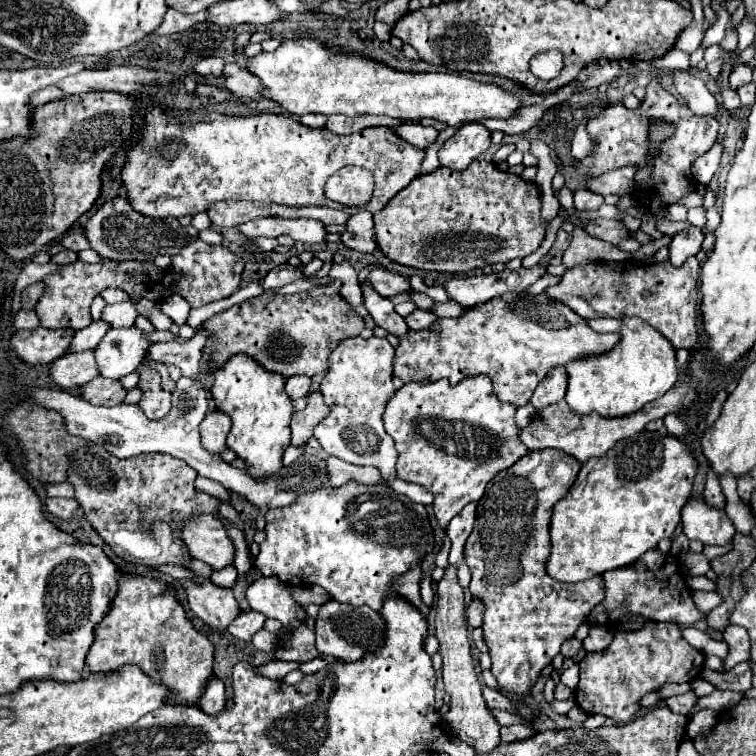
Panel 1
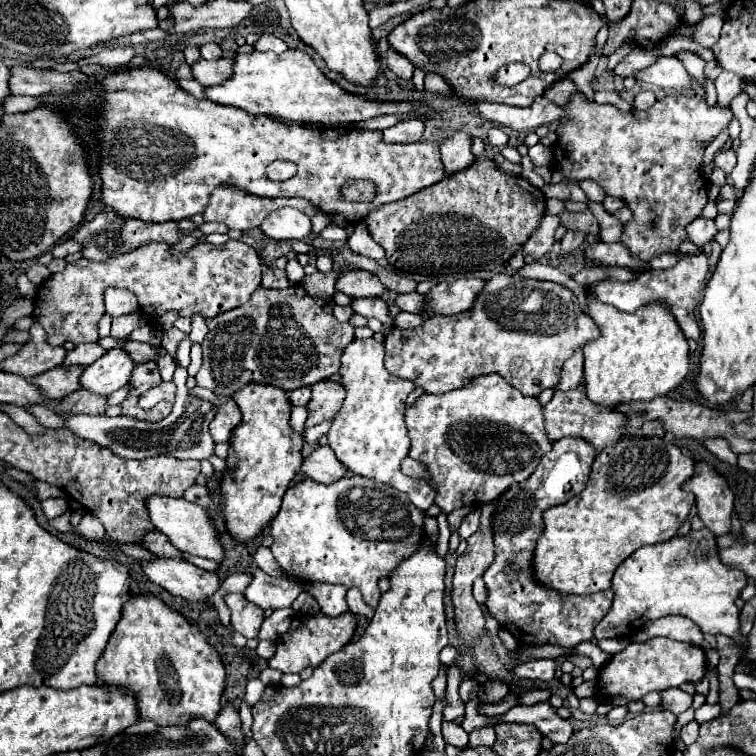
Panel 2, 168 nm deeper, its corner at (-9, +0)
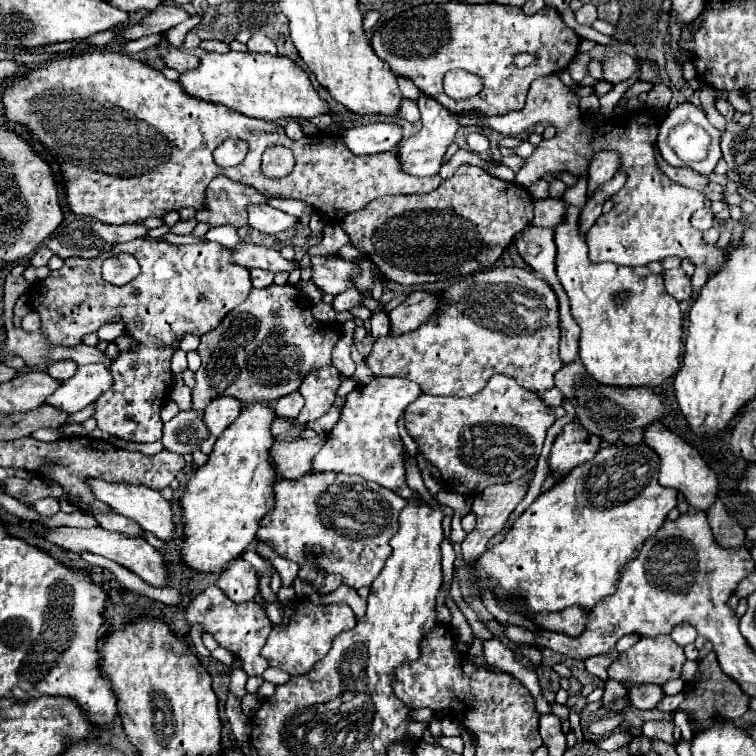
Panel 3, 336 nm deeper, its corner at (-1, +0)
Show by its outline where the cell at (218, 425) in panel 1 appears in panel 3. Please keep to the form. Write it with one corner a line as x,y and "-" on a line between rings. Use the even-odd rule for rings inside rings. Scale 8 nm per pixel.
218,397
204,409
204,423
212,437
218,437
240,413
242,403
234,397

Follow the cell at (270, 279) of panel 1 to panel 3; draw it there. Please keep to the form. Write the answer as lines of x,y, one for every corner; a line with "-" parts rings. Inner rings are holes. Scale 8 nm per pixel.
252,269
250,277
252,277
254,287
270,287
274,283
274,273
264,271
264,269

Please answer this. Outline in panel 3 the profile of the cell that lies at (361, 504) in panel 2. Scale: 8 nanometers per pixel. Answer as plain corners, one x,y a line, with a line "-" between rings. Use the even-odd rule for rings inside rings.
330,471
308,473
308,477
296,479
296,481
280,479
274,483
274,493
276,493
276,505
260,523
260,529
258,529
260,541
268,543
276,551
276,555
290,559
298,565
314,561
318,569
322,569
326,573
342,575
342,581
354,589
372,585
372,581
378,577
380,569
384,567
386,559
390,557
388,541
398,531
398,515
400,515
402,507
406,505
406,499
402,499
394,491
384,489
382,485
376,485
362,477
330,473
-
308,547
322,547
322,553
308,555
306,553

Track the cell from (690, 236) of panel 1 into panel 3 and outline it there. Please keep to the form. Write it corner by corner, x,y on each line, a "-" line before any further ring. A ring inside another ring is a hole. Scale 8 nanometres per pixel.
698,209
694,215
692,215
692,227
694,229
698,229
698,231
708,231
710,227
712,227
712,219
714,219
714,215
712,215
712,211
710,209

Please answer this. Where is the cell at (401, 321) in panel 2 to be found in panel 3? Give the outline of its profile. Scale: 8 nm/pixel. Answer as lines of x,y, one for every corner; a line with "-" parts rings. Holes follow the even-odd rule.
384,311
374,313
372,319
370,319
370,325
372,325
370,333
372,333
374,339
378,339
382,335
388,335
390,333
390,317
388,317
388,313
384,313

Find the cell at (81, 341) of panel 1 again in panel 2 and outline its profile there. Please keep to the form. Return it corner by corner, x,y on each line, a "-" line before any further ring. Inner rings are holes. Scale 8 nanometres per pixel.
82,343
78,345
74,351
70,351
66,357
64,357
64,367
70,367
70,365
82,365
82,367
88,367
92,365
100,355
104,355
106,351
98,345
98,343

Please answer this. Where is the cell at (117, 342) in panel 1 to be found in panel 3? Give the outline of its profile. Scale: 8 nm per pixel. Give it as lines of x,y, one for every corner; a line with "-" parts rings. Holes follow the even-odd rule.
82,365
78,367
76,375
70,377
68,381
62,383
62,387
52,393
46,403
68,411
76,413
84,409
88,403
96,401
104,391
112,387
112,373
104,365

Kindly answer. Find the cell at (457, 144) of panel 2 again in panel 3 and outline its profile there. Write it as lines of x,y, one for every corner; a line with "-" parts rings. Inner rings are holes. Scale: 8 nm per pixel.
424,93
418,99
418,107
420,107
420,115
422,115
422,129
414,137
408,137
408,139
400,141
398,155
400,155
400,161
404,163
406,173
416,175
416,177
438,175
440,165
442,165
444,155
446,155
446,149
456,137
456,129
458,129
457,116
456,113
442,107
434,97
428,97

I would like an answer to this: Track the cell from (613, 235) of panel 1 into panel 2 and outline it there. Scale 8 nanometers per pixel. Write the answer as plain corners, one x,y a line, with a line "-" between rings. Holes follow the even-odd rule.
590,209
586,211
580,211
580,213
570,213
570,211
562,211
558,215
560,223
566,227
566,229
572,229
572,231
586,231
590,235
598,235
600,227
596,223
596,219
592,217

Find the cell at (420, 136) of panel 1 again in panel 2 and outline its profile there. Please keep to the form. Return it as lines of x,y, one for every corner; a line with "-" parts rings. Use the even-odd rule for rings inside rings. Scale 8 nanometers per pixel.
406,119
406,121
398,121
394,127
384,129
382,139
384,143
416,143
420,141
422,133
424,133
422,119

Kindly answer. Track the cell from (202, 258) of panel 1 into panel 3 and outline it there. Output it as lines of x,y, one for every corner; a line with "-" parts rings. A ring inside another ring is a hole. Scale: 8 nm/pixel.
142,237
142,239
116,245
112,251
96,259
70,257
64,261
62,269
52,271
46,279
30,287
28,297
32,301
32,309
40,315
40,321
42,321
40,331
48,345
66,345
66,347
78,345
82,343
84,335
98,331
102,323
114,321
114,319
124,321
128,335
132,335
140,343
138,349
120,353
110,367
114,375
114,385
112,389
108,389
108,393
104,393
104,397
100,397
100,401
94,401
96,405
94,419
98,421
98,429
106,431
112,437
126,439
126,441
140,441
140,443
152,443
162,437
160,409
172,389
170,359
172,359
174,349
178,349
178,339
184,333
204,335
208,329
214,329
228,311
238,307
248,297
252,289
248,267
236,265
230,259
232,259
232,249
220,243
206,241
206,243
192,243
192,245
172,245
164,239
-
120,251
134,255
142,271
130,283
116,287
102,279
100,265
102,265
102,259
106,259
108,255
116,255

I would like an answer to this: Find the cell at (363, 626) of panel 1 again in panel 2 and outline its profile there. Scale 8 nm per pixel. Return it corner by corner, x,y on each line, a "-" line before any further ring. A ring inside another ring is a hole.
312,583
308,593
318,601
320,611
328,617
336,617
336,613
348,611
346,605
346,589
344,585
328,585
328,583

